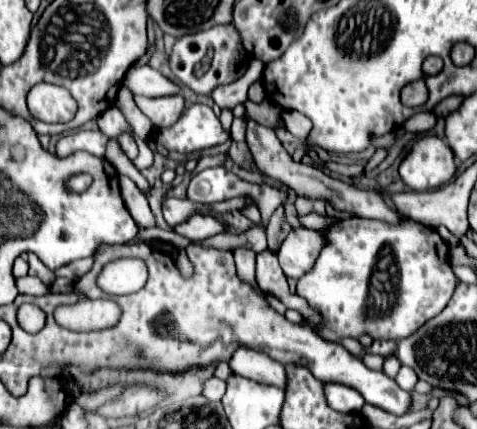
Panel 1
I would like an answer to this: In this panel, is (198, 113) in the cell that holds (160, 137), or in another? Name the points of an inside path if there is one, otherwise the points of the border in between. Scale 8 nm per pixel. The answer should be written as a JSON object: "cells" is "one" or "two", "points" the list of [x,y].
{"cells":"one","points":[[180,140]]}

